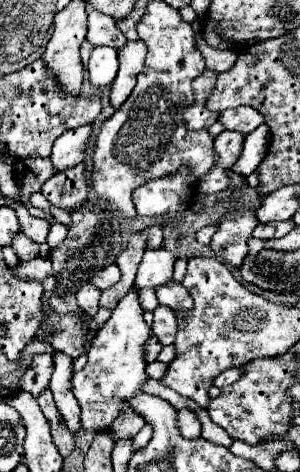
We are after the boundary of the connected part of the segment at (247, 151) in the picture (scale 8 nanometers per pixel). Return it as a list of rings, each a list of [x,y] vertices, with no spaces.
[[[261,124],[255,132],[245,136],[245,146],[243,146],[241,158],[233,164],[233,172],[241,176],[249,176],[259,166],[259,162],[265,158],[269,140],[271,140],[271,132],[267,124]]]

